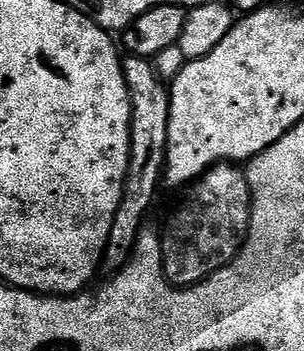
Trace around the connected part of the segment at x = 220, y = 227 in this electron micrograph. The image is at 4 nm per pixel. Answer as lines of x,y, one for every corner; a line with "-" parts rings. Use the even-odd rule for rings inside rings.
237,164
214,165
189,186
190,194
161,234
162,271
175,287
199,285
234,260
250,230
250,184

